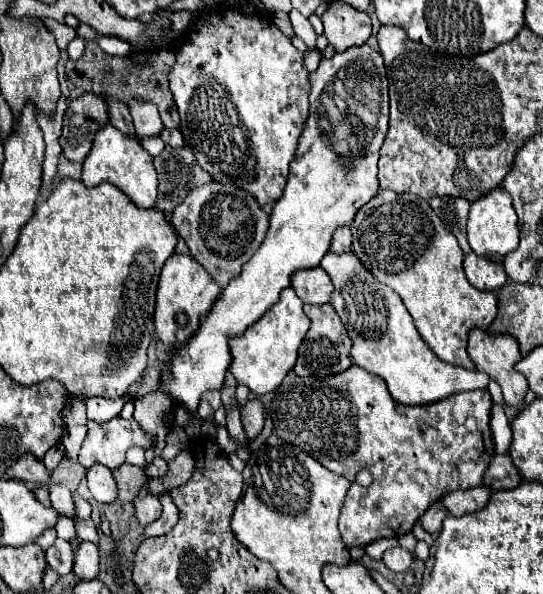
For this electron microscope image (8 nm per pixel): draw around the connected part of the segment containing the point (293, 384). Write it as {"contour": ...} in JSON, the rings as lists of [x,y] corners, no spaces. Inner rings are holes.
{"contour":[[[352,365],[348,371],[326,379],[296,379],[290,371],[276,389],[270,417],[280,439],[302,449],[320,465],[350,481],[346,503],[340,513],[340,535],[348,547],[366,547],[382,537],[400,539],[412,531],[414,523],[432,503],[456,489],[466,491],[484,483],[484,473],[494,457],[490,409],[492,397],[486,389],[452,395],[452,399],[444,399],[444,403],[436,403],[436,407],[400,407],[390,399],[386,383],[378,375]],[[362,469],[372,473],[374,481],[368,487],[356,483],[356,475]]]}

